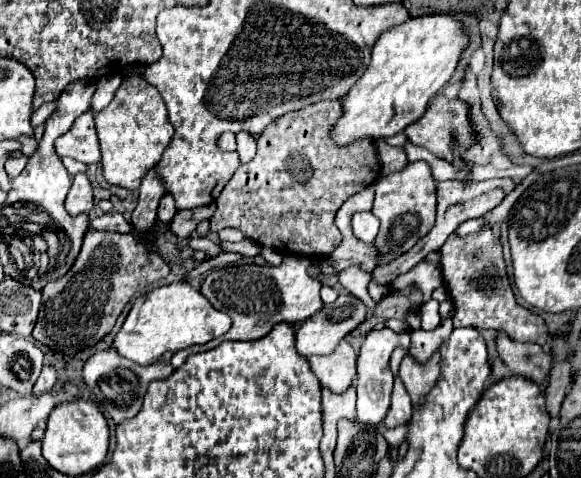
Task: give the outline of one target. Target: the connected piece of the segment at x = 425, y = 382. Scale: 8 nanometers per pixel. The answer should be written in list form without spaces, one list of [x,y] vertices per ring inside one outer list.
[[[436,352],[424,366],[418,364],[412,356],[404,356],[400,364],[400,378],[410,394],[412,408],[418,410],[430,390],[436,386],[438,376],[440,376],[440,354]]]

